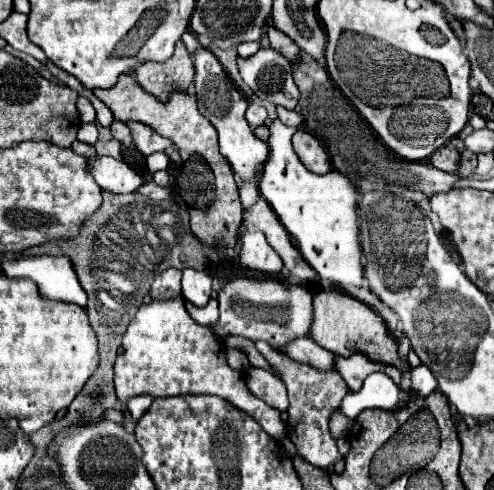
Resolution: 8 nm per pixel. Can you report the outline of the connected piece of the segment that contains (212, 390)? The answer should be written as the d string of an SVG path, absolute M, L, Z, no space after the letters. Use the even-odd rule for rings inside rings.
M183 298L169 300L167 304L143 304L135 320L131 320L123 334L123 352L115 362L115 390L117 398L125 404L133 396L149 394L153 398L169 398L179 394L213 394L229 400L239 410L255 418L261 428L275 440L285 436L285 424L279 410L253 396L243 380L243 372L231 370L225 362L225 344L215 338L207 326L199 326L185 310Z

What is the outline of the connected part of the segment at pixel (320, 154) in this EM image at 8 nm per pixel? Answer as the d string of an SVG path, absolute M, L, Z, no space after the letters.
M297 130L293 134L293 150L303 162L303 166L315 174L327 174L331 170L331 162L323 144L320 140L315 140L309 132Z

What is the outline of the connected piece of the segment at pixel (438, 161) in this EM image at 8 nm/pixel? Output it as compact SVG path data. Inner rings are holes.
M443 146L439 148L433 156L431 156L431 164L443 172L457 172L459 168L459 162L461 162L461 154L453 148L453 146Z

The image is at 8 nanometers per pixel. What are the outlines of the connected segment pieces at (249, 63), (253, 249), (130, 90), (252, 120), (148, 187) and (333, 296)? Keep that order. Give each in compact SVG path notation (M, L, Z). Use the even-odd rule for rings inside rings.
M273 48L259 50L251 58L237 58L241 78L257 98L293 110L299 100L299 88L293 82L291 62Z
M245 232L241 236L239 264L245 270L261 272L261 274L269 274L269 276L275 276L275 274L279 274L283 270L281 258L267 244L263 232Z
M121 74L117 84L111 90L93 92L101 102L105 102L115 120L137 120L151 126L157 134L167 136L179 148L179 154L185 156L181 174L177 178L177 194L189 206L191 232L211 250L223 254L227 260L235 260L235 246L239 242L239 226L243 222L243 208L239 202L237 182L233 178L229 162L221 156L217 144L217 132L213 124L197 110L197 100L185 92L175 92L167 104L159 102L155 96L147 94L139 82Z
M251 102L249 104L249 110L247 110L247 122L249 122L249 126L251 128L257 128L257 126L265 124L265 120L267 120L267 110L263 106Z
M147 182L147 184L139 186L139 188L137 188L137 192L139 192L139 194L143 194L143 196L147 196L147 198L155 198L155 200L163 200L163 198L167 198L167 196L169 196L169 190L167 190L167 188L157 186L155 182Z
M333 290L333 292L317 292L313 298L313 324L309 328L309 336L323 348L331 350L339 356L349 356L353 350L363 350L367 356L375 356L375 360L387 360L387 364L399 364L399 368L409 368L405 360L397 356L397 342L387 336L387 328L383 328L383 320L371 312L359 300Z

